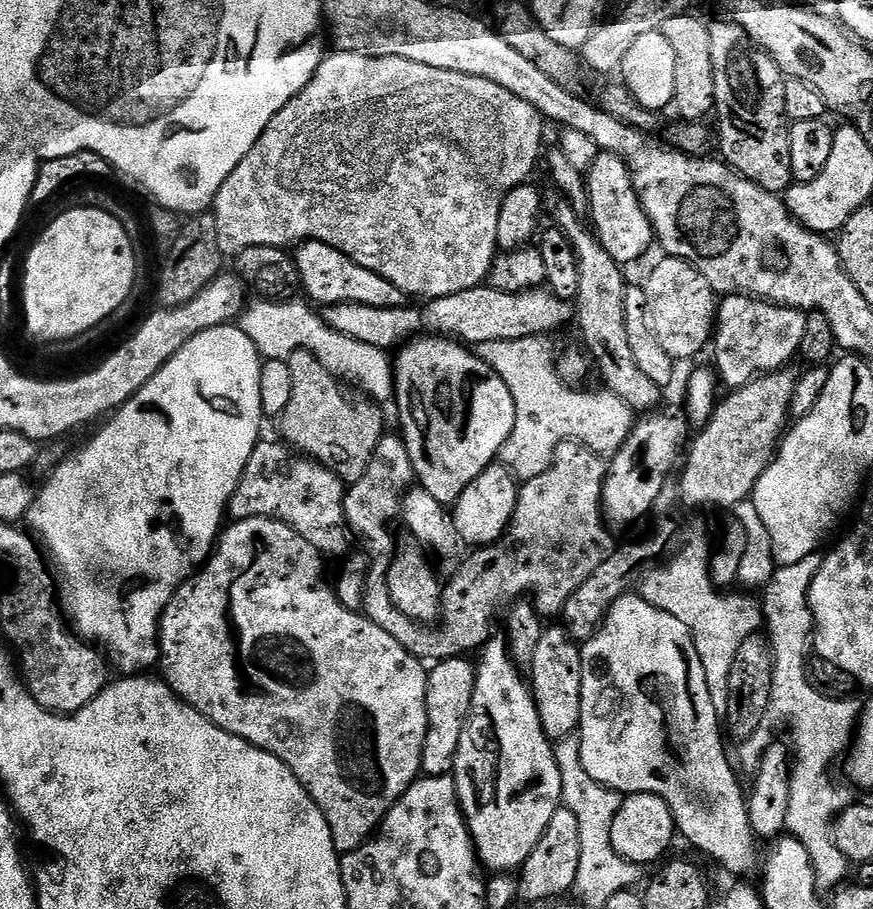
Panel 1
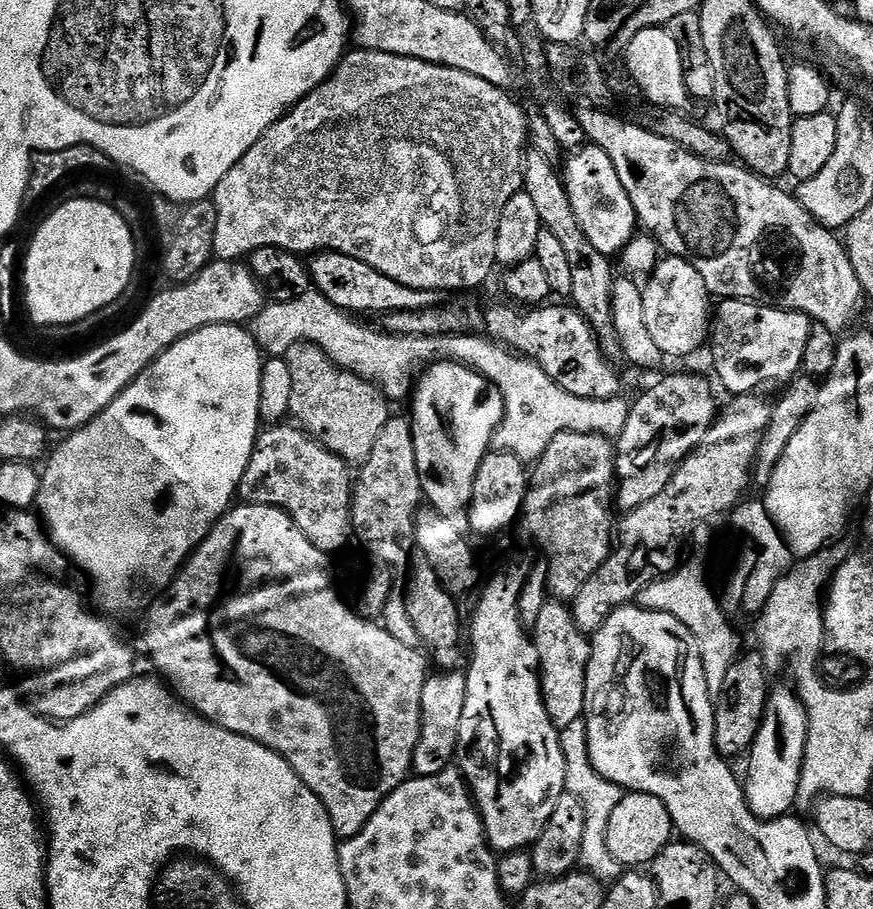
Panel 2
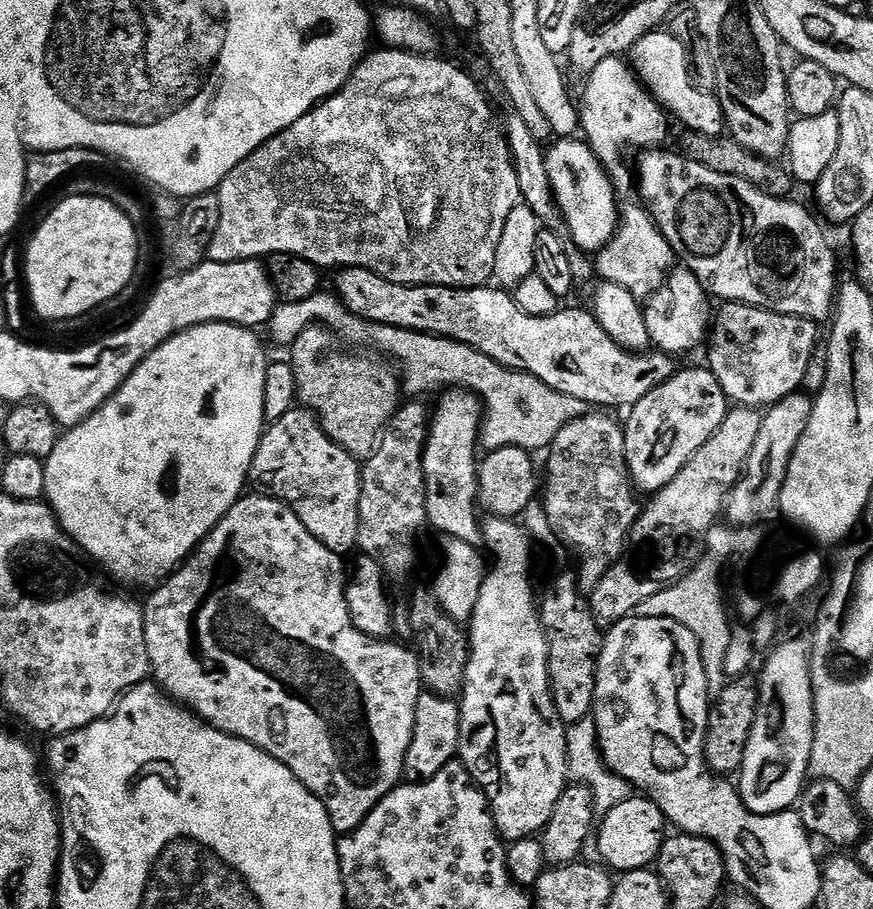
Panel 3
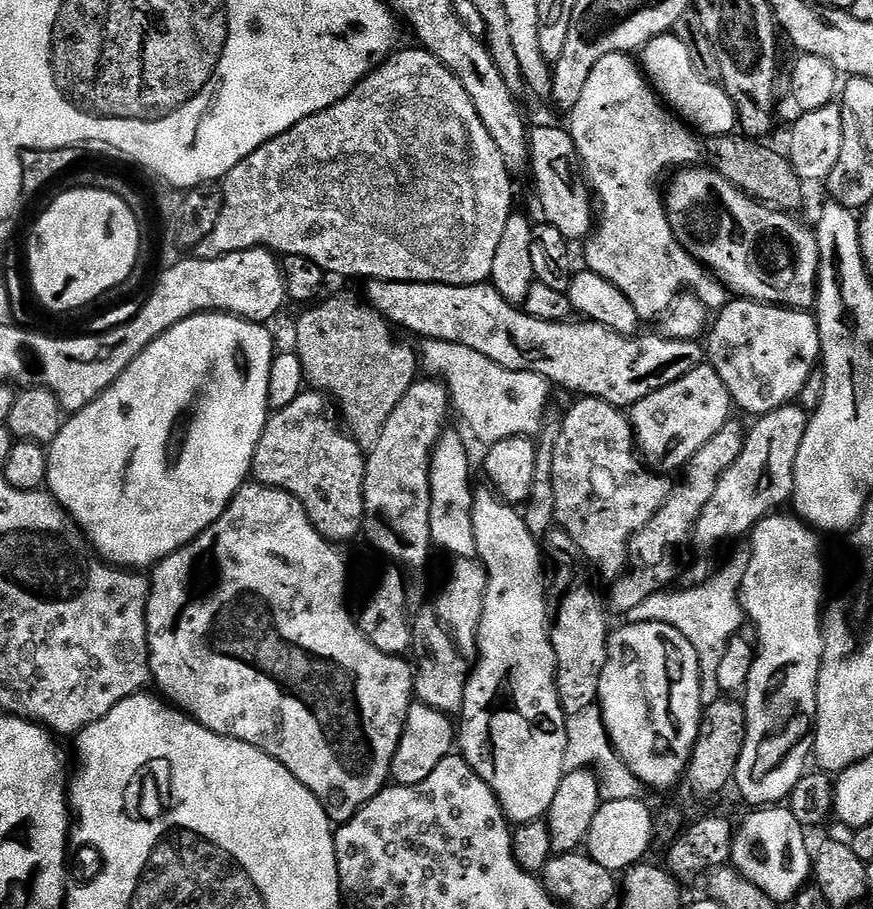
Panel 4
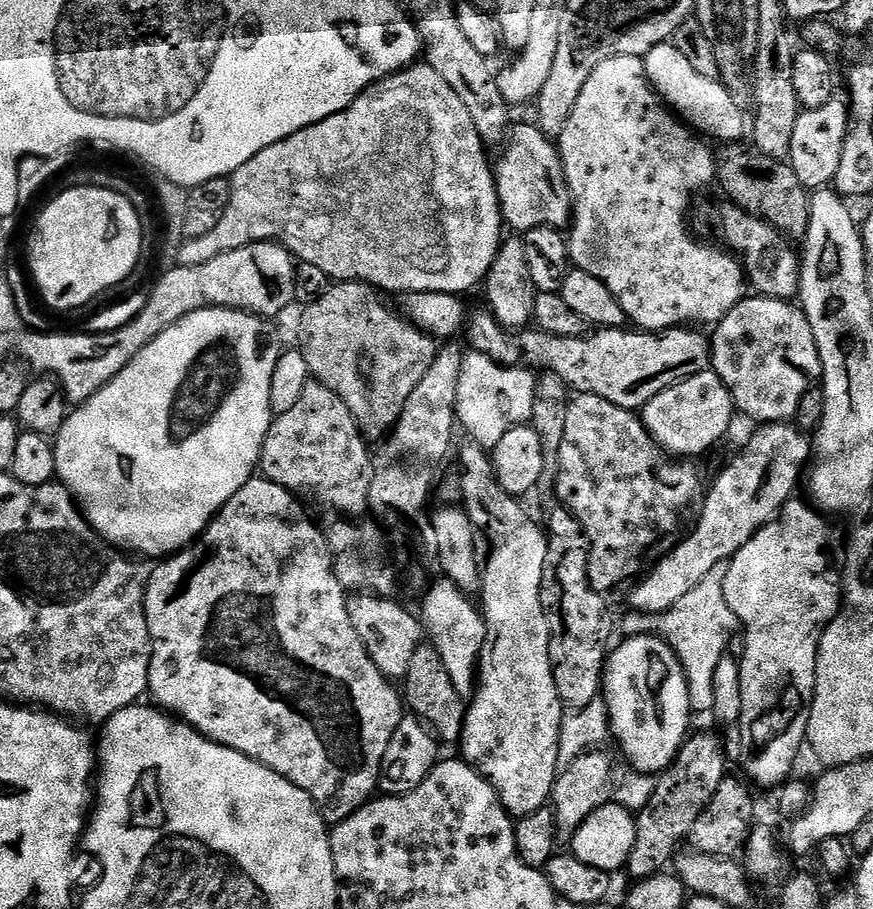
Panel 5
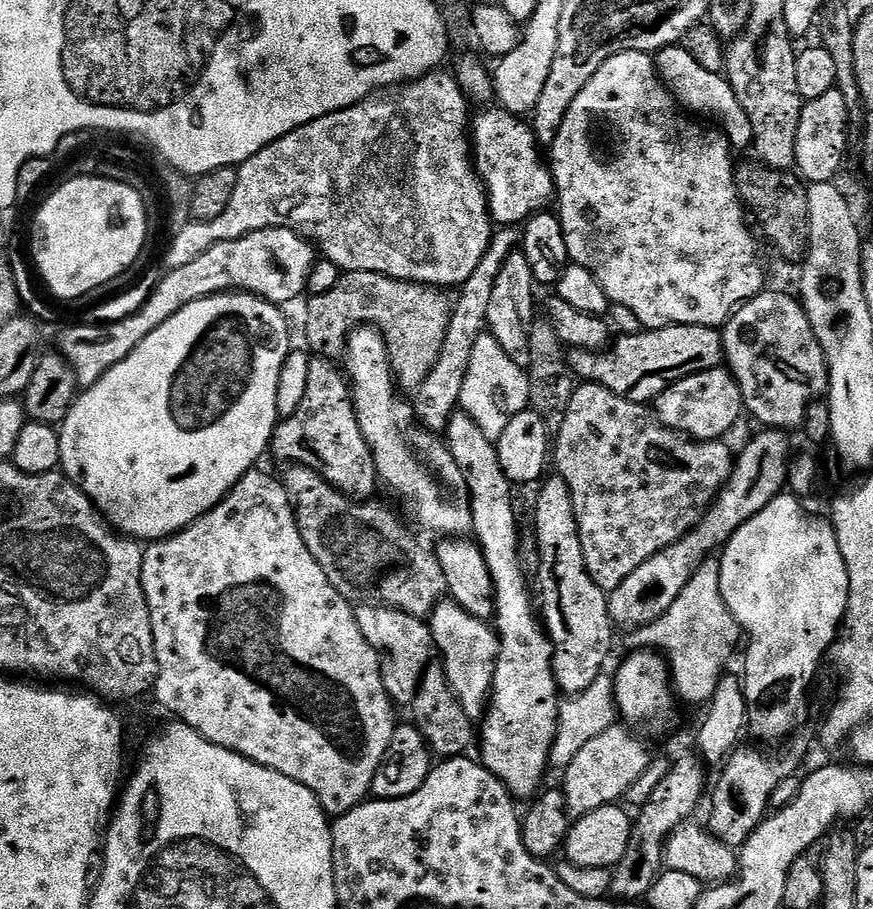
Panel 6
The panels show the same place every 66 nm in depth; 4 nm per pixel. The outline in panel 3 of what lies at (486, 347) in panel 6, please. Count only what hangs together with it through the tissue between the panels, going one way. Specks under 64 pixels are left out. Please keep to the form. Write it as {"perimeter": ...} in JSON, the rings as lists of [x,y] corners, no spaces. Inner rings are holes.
{"perimeter":[[[321,290],[306,298],[306,302],[281,303],[276,307],[266,325],[266,331],[272,335],[273,342],[291,346],[298,334],[302,334],[302,330],[323,326],[353,349],[371,350],[389,361],[397,360],[400,363],[398,375],[402,388],[407,395],[408,392],[412,395],[409,397],[420,398],[423,392],[430,391],[435,384],[459,386],[476,393],[484,411],[478,441],[481,449],[493,452],[506,446],[515,446],[536,454],[539,448],[544,450],[551,445],[562,426],[585,415],[586,406],[582,401],[546,386],[546,382],[537,376],[503,368],[498,362],[486,358],[486,354],[444,336],[429,336],[426,332],[411,332],[405,328],[363,320],[346,308],[331,291],[328,292]]]}

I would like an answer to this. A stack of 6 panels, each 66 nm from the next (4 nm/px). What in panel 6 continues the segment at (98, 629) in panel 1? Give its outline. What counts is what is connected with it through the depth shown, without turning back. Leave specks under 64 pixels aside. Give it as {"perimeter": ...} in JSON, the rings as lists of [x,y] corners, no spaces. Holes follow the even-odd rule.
{"perimeter":[[[220,292],[217,296],[198,298],[198,302],[190,302],[186,306],[182,306],[182,310],[178,310],[178,314],[174,314],[174,318],[166,318],[166,322],[162,322],[162,326],[158,326],[158,330],[154,330],[154,334],[150,334],[150,338],[146,338],[146,342],[142,342],[126,359],[122,362],[118,362],[118,366],[111,368],[94,386],[83,389],[83,391],[77,395],[76,400],[72,403],[70,414],[58,428],[60,445],[62,446],[60,468],[64,475],[69,476],[69,478],[92,499],[100,515],[116,529],[117,533],[123,534],[137,542],[164,540],[168,536],[173,536],[175,532],[189,528],[195,520],[202,518],[202,514],[206,514],[211,508],[221,504],[227,492],[229,492],[246,473],[253,471],[253,469],[259,465],[256,463],[259,462],[260,455],[262,455],[263,452],[267,453],[269,451],[272,443],[272,431],[276,428],[278,423],[276,414],[276,407],[278,406],[278,374],[282,374],[282,362],[286,362],[290,351],[290,345],[288,345],[288,320],[280,312],[283,311],[281,311],[277,305],[266,302],[260,296],[252,296],[248,292]]]}

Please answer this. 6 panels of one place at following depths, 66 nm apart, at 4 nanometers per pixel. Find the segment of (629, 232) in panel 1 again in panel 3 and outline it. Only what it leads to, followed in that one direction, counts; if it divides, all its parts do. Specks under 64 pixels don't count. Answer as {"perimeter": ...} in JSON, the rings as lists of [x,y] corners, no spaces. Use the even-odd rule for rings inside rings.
{"perimeter":[[[560,138],[551,147],[544,154],[546,174],[550,176],[552,193],[556,199],[556,204],[560,207],[561,214],[564,215],[571,243],[575,244],[581,252],[598,253],[612,240],[612,236],[620,224],[622,208],[621,205],[616,205],[616,199],[618,199],[616,188],[612,184],[612,179],[604,171],[604,167],[601,166],[599,158],[593,154],[592,147],[583,139]]]}

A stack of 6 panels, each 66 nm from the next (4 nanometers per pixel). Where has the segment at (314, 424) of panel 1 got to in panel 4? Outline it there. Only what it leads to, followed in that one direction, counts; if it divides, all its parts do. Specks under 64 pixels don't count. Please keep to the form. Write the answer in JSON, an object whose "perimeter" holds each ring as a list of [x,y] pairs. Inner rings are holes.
{"perimeter":[[[332,296],[305,307],[296,324],[294,351],[302,362],[305,381],[327,394],[338,409],[339,419],[360,447],[371,450],[382,435],[386,418],[402,402],[402,394],[418,379],[418,352],[395,336],[393,325],[363,299]]]}

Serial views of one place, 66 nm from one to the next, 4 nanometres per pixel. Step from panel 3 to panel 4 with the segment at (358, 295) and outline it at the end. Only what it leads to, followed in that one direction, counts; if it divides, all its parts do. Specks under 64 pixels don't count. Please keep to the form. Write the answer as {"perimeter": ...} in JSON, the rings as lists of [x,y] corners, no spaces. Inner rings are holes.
{"perimeter":[[[370,280],[363,286],[365,288],[362,296],[368,307],[381,312],[384,319],[397,329],[405,328],[424,340],[441,340],[466,346],[470,350],[478,350],[478,354],[486,354],[490,362],[498,362],[498,366],[506,370],[538,374],[548,381],[549,385],[556,387],[557,384],[560,388],[569,388],[572,392],[580,392],[576,394],[581,397],[601,400],[621,410],[631,409],[633,404],[646,398],[646,394],[654,394],[654,390],[662,390],[662,386],[670,386],[670,382],[678,382],[678,378],[690,374],[690,370],[694,370],[706,360],[705,349],[696,340],[669,340],[660,334],[623,336],[606,326],[583,318],[558,322],[530,318],[530,314],[523,312],[517,305],[506,302],[502,294],[498,294],[498,290],[488,282],[439,284]]]}

